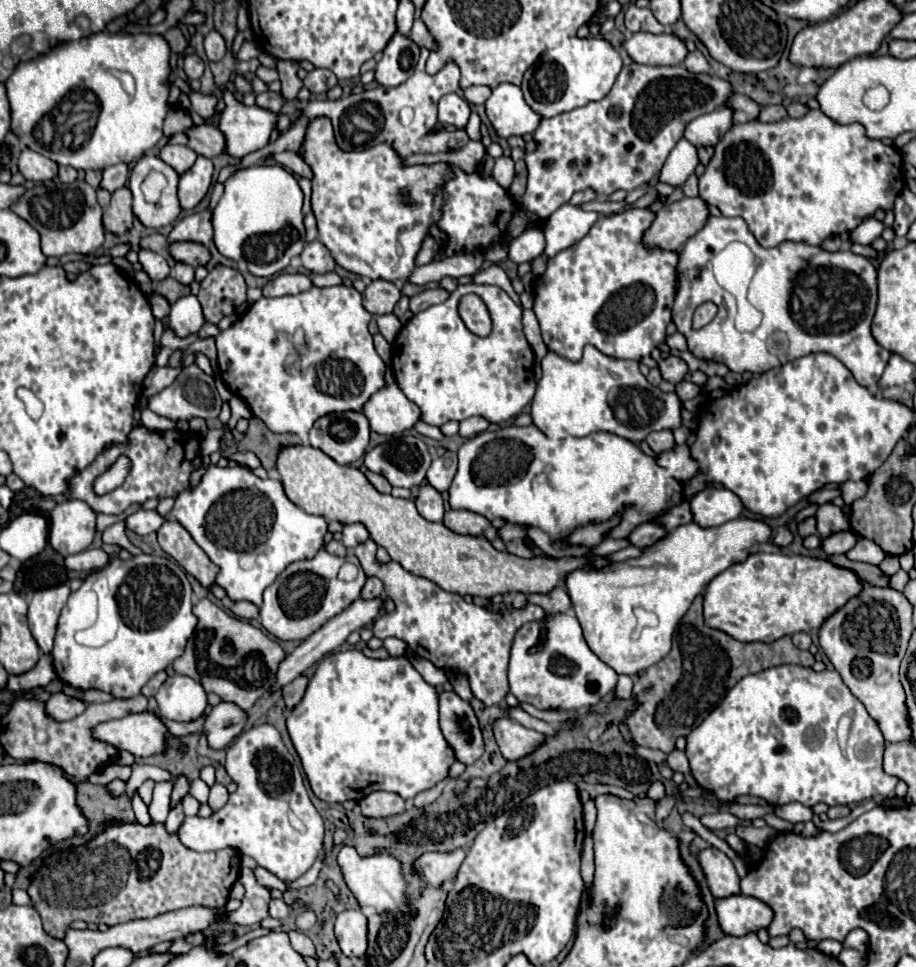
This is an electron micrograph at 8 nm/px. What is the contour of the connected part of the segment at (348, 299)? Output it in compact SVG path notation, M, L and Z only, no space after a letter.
M354 286L310 288L296 296L260 298L248 312L216 338L220 374L228 388L244 398L252 414L272 432L306 434L318 416L328 412L362 410L362 404L384 386L386 364L378 356L368 332L372 314L362 306L362 296Z

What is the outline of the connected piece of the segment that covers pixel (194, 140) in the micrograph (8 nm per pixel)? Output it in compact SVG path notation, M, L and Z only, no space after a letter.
M202 124L202 126L186 130L186 134L190 138L188 146L196 154L202 154L206 158L214 158L214 156L220 156L226 152L226 138L216 126Z

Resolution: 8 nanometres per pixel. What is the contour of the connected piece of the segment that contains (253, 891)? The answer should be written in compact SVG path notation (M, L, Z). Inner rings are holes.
M242 868L240 878L244 878L242 884L246 888L242 906L236 912L232 912L230 916L226 916L226 920L220 920L220 922L232 922L238 926L252 926L252 924L262 922L268 916L270 892L256 882L250 868Z

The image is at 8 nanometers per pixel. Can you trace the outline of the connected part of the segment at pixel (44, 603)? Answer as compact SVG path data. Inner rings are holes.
M60 584L54 588L34 592L34 596L30 600L28 626L44 654L48 654L52 650L56 622L58 622L62 606L68 600L68 594L70 594L68 584Z

